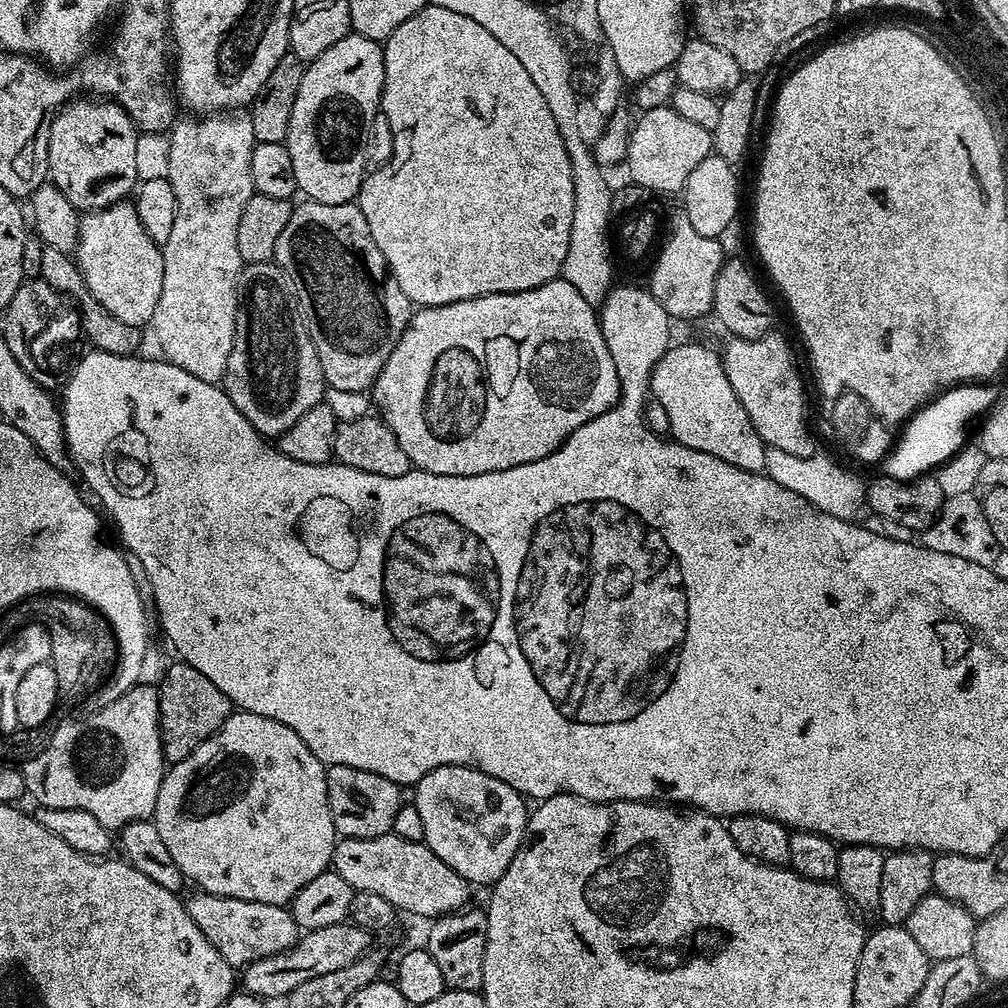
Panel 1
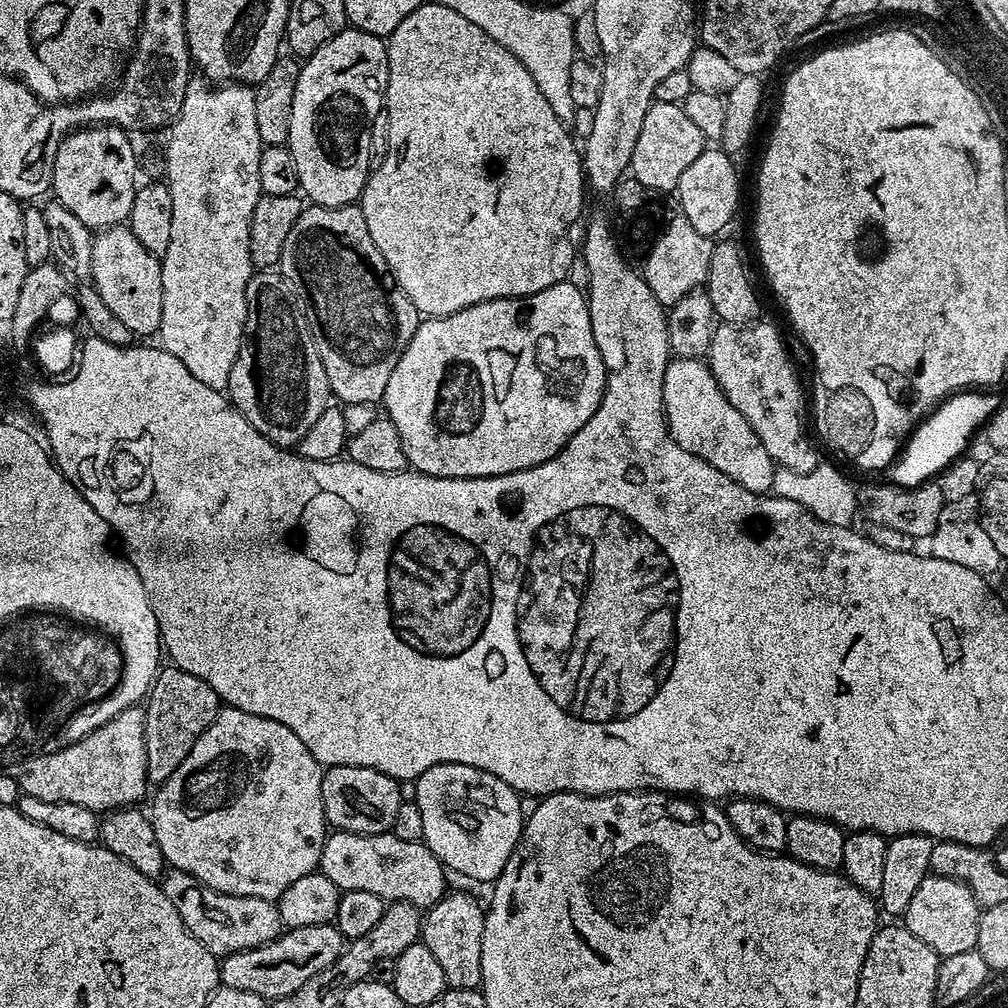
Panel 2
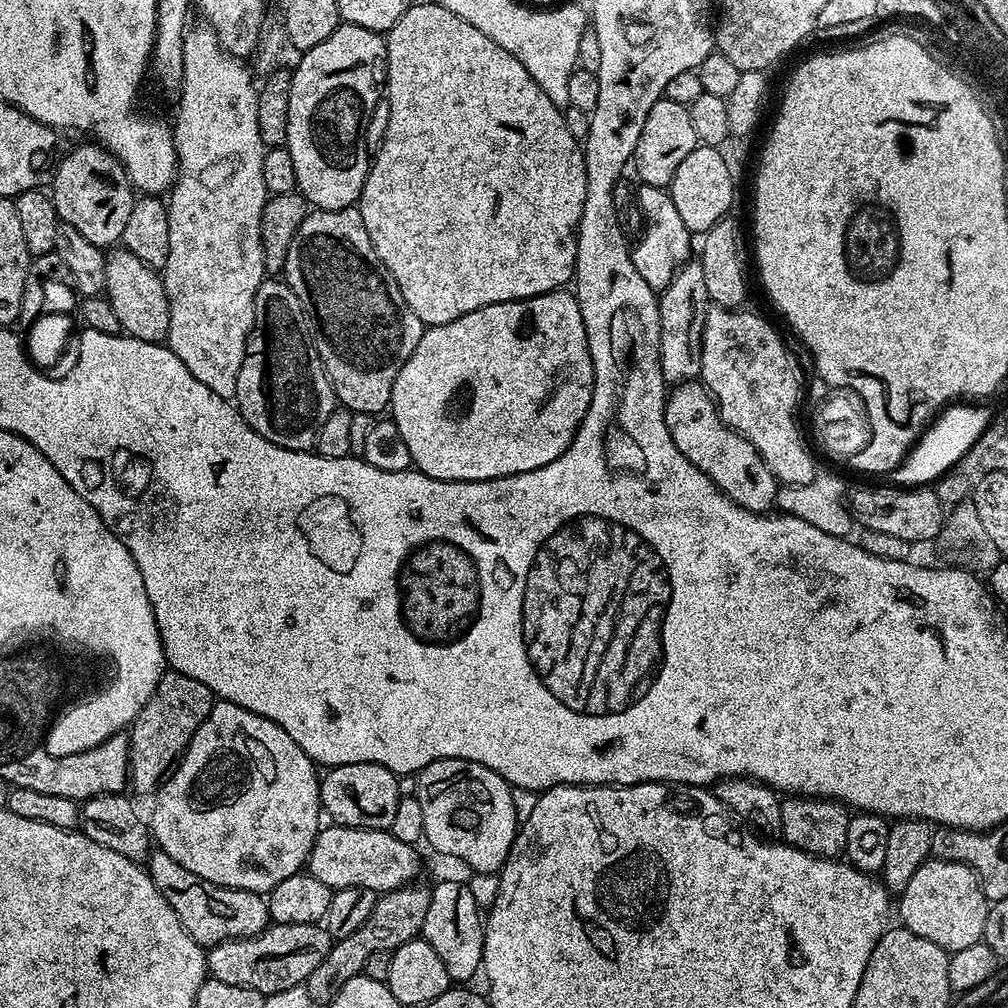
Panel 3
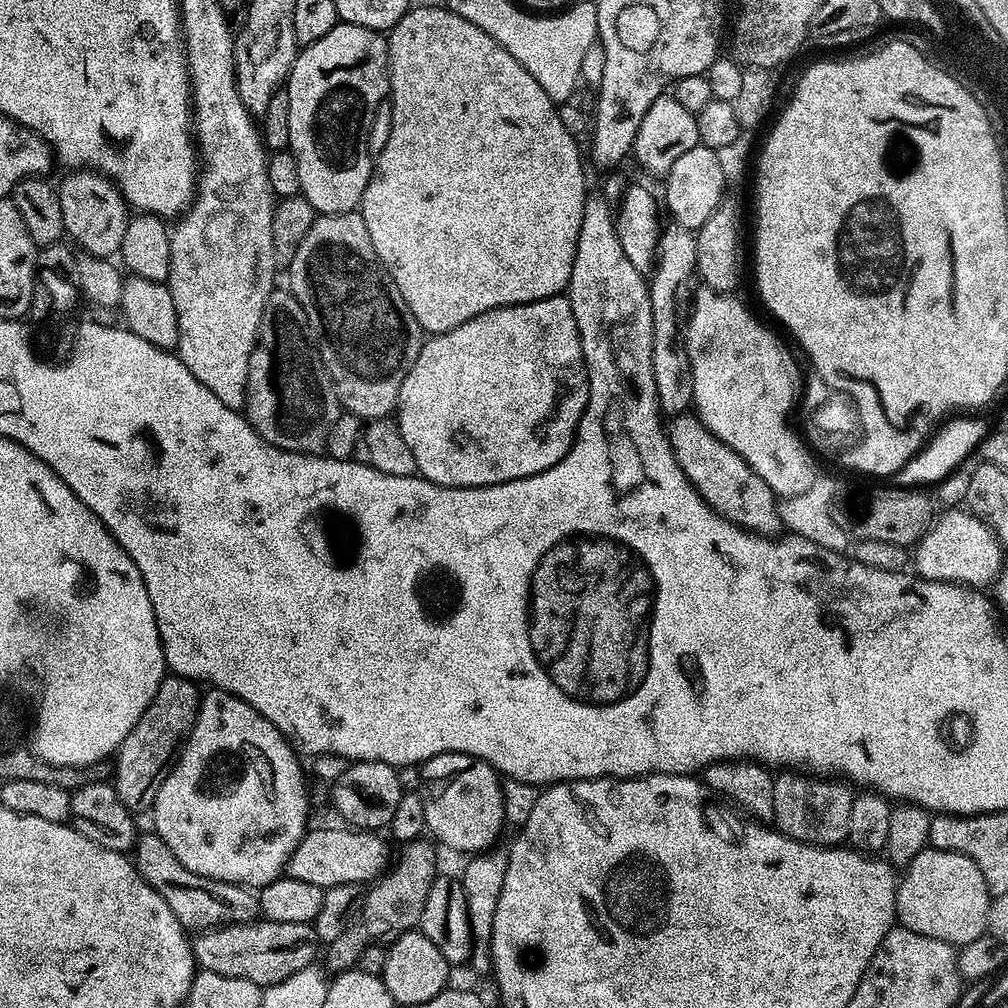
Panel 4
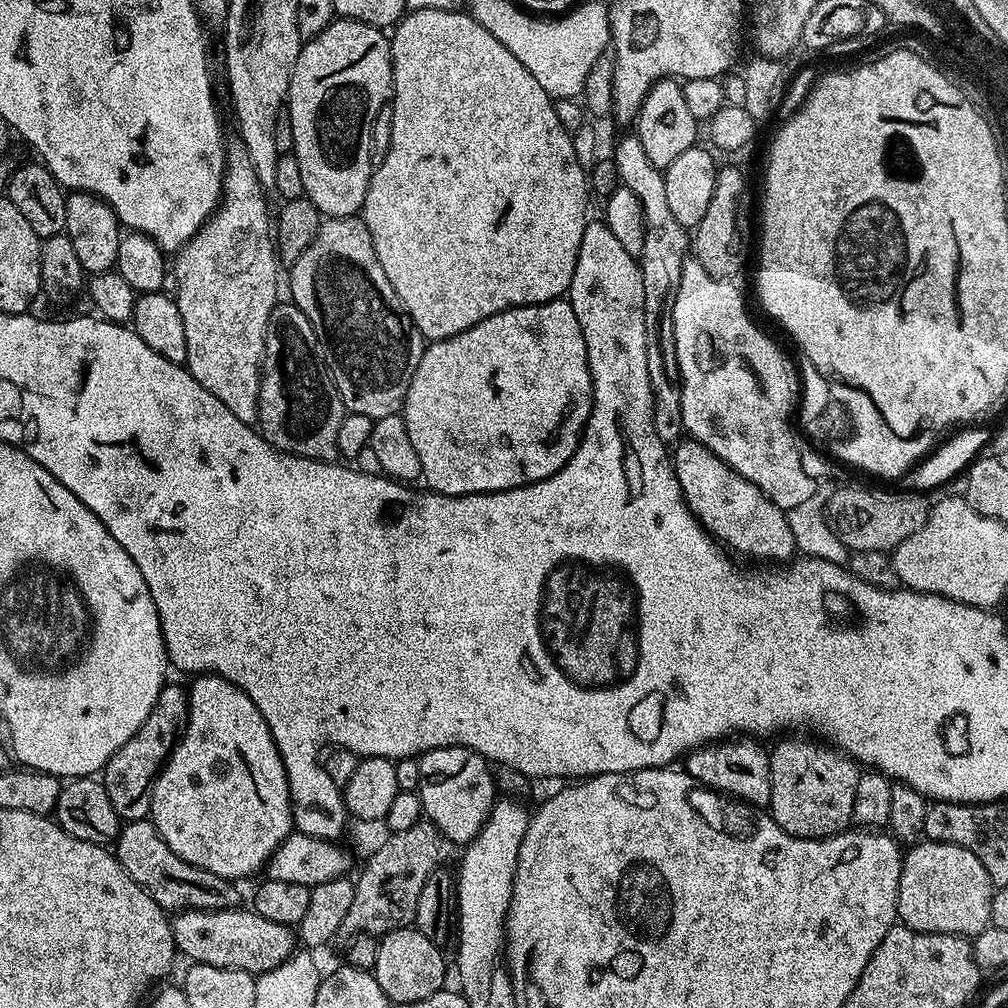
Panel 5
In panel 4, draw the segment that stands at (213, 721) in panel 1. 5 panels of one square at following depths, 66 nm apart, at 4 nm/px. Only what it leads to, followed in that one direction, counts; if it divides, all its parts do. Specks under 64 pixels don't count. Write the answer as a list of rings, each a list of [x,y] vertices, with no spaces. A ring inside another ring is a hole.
[[[175,674],[165,675],[150,706],[146,706],[142,718],[138,718],[134,730],[126,734],[115,753],[116,773],[110,777],[110,783],[116,789],[122,806],[132,814],[147,813],[151,809],[156,791],[162,782],[166,782],[188,733],[195,726],[202,695],[201,689],[196,688],[199,688],[197,681]]]

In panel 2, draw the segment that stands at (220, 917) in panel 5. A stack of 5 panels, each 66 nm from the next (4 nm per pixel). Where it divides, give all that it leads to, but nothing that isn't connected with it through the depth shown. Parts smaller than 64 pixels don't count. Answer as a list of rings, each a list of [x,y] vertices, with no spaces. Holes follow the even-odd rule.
[[[335,923],[289,928],[262,946],[231,952],[223,957],[219,961],[220,984],[226,988],[250,990],[250,994],[258,994],[269,1002],[291,998],[306,978],[314,978],[318,970],[326,970],[326,966],[344,953],[345,947],[346,937],[338,931]]]

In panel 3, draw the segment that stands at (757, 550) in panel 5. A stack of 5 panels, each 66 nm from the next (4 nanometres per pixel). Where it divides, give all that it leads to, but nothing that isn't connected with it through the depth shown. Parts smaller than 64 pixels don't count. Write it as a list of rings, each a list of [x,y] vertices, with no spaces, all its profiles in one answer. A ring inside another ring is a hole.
[[[703,383],[677,384],[669,392],[672,393],[668,396],[668,405],[663,405],[662,415],[670,430],[670,438],[674,438],[674,446],[678,446],[678,450],[686,454],[686,458],[690,458],[690,462],[694,462],[694,466],[698,466],[698,470],[710,477],[736,504],[741,504],[751,512],[768,512],[776,503],[778,481],[770,466],[766,466],[762,454],[758,454],[756,447],[745,436],[739,436],[724,423],[719,410],[716,409],[716,401]]]

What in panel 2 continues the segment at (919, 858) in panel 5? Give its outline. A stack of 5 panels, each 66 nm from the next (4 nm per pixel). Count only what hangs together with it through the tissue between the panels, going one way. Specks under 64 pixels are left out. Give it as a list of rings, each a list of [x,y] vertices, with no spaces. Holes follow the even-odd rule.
[[[929,874],[922,886],[914,893],[910,906],[906,906],[902,917],[903,927],[930,946],[940,957],[950,954],[966,954],[973,951],[978,942],[978,922],[982,905],[974,898],[974,894],[962,882],[945,876]]]

